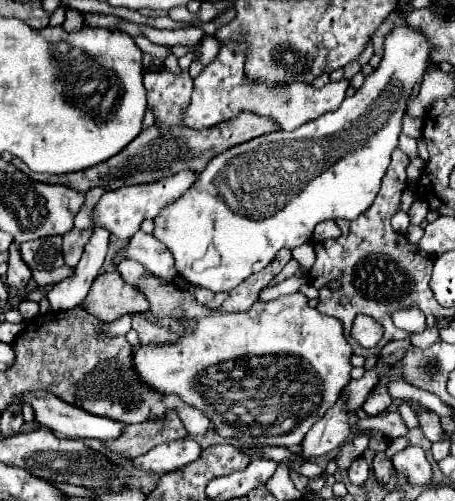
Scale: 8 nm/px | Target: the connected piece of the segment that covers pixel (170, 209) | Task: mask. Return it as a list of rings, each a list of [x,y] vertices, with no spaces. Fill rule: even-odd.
[[[397,26],[393,28],[387,36],[385,36],[385,42],[383,42],[383,58],[381,58],[381,64],[375,68],[375,72],[371,72],[369,76],[365,76],[365,82],[359,90],[355,90],[355,94],[351,98],[345,98],[341,102],[341,106],[335,110],[335,112],[327,112],[325,116],[317,118],[317,120],[311,120],[309,124],[303,124],[301,128],[293,130],[293,132],[271,132],[271,134],[265,134],[265,136],[259,136],[259,138],[253,138],[245,144],[239,144],[237,148],[229,148],[227,152],[223,152],[221,156],[215,156],[215,160],[211,160],[207,164],[207,168],[199,174],[197,182],[183,194],[179,196],[175,202],[167,204],[155,218],[155,230],[153,230],[153,236],[157,240],[161,240],[169,252],[173,254],[173,260],[175,260],[175,270],[193,286],[201,286],[201,288],[209,288],[213,292],[231,292],[235,286],[239,286],[247,276],[263,270],[273,258],[275,254],[281,250],[281,248],[297,248],[305,242],[311,242],[313,238],[313,228],[323,222],[323,220],[337,220],[337,218],[345,218],[345,220],[355,220],[359,214],[363,214],[375,200],[377,192],[379,192],[379,186],[381,186],[381,178],[385,176],[385,170],[391,162],[391,152],[395,150],[397,146],[397,138],[401,134],[401,118],[405,114],[405,104],[415,88],[415,84],[421,84],[423,82],[423,76],[425,72],[429,70],[431,66],[431,50],[433,50],[433,44],[425,38],[425,34],[419,30],[419,28],[413,28],[413,26]],[[225,166],[227,166],[227,200],[225,200],[225,192],[223,192],[223,174],[225,174]]]

